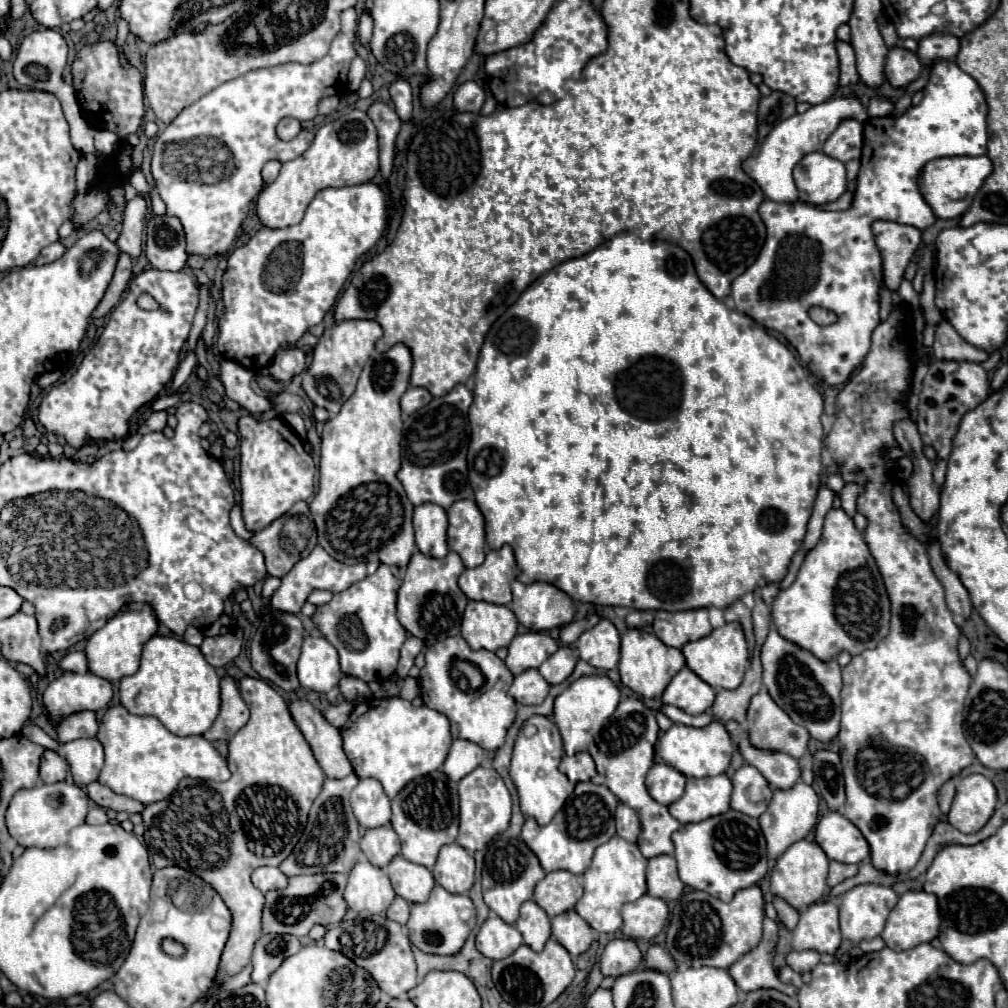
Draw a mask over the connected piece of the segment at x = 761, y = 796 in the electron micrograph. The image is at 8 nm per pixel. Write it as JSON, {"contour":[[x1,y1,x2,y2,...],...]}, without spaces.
{"contour":[[743,764,735,774,733,774,733,798,731,798,731,808,737,812,743,812,747,816,759,818,769,804,769,798,773,794,769,782,763,778,763,774,751,766]]}

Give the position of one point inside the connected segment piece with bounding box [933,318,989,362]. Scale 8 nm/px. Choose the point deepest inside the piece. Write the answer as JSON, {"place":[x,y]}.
{"place":[948,345]}

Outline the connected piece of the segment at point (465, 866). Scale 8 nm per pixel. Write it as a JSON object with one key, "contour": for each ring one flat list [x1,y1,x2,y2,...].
{"contour":[[445,844,439,850,439,858,433,866,433,878,439,886,453,894,465,894,473,886,473,874,475,860,465,848]]}

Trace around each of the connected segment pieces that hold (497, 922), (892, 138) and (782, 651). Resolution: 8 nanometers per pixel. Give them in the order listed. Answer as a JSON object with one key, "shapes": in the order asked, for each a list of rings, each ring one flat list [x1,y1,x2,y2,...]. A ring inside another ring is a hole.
{"shapes":[[[489,916,477,934,477,950,491,960,507,958,521,944,521,932,513,924,503,922,499,916]],[[941,60,933,66,931,70,931,78,927,82,927,86,923,88,923,98,917,106,909,106,901,116,883,116,883,118,867,118,865,124,863,124,863,156,861,156,861,168,859,168,859,174,857,174,857,188,855,188,855,194,853,194,853,206,845,212,825,212,825,210,819,210,815,206,807,206,807,204,801,204,801,202,793,202,793,204,781,204,781,202,773,202,773,200,765,200,761,206,759,206,759,214,767,226,767,238,765,238,765,244,757,256,757,260,753,262,753,266,749,266,749,270,745,270,741,276,737,276,733,280,733,286,731,286,731,298,735,302,735,308,747,316,751,316,755,322,759,322,761,326,769,328,769,330,775,330,779,332,781,336,787,338,787,342,799,352,801,360,807,364,807,368,811,370,811,374,819,380,823,380,825,384,829,386,837,386,837,384,845,384,861,366,861,362,865,360,865,354,869,352,869,346,871,346,871,334,873,330,877,328,879,324,879,290,881,290,881,284,883,284,883,266,881,266,881,256,879,256,879,248,875,244,875,238,873,238,873,232,871,232,871,224,877,222,877,220,891,220,891,222,899,222,899,224,907,224,907,226,915,226,919,230,925,230,929,226,935,224,935,214,931,216,931,206,925,202,921,190,919,190,919,172,921,168,929,162,929,160,935,160,935,158,943,158,943,156,981,156,987,152,987,140,989,140,989,134,987,134,987,102,985,102,985,94,983,90,979,88,979,84,969,76,965,74,955,62,951,60],[811,306,821,306,821,308,827,308,827,310,833,310,837,316,839,316,839,322,835,324,829,324,829,326,819,326,815,324,807,310]],[[771,628,761,650,761,662,763,684,777,706,785,710,793,722,807,728,815,740,829,742,835,738,841,718,841,666,837,660,821,662,809,650,803,650,797,644,785,640,775,628]]]}

